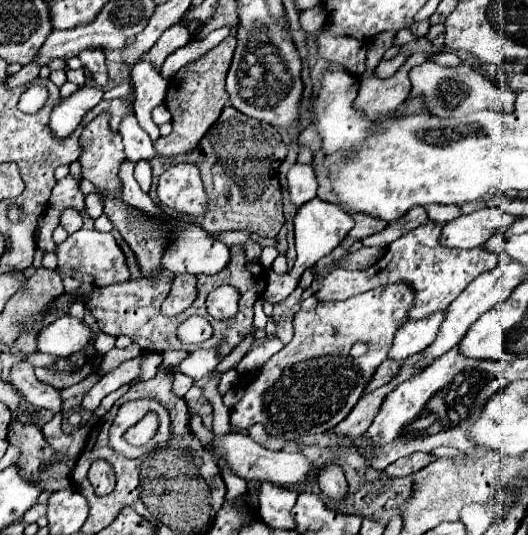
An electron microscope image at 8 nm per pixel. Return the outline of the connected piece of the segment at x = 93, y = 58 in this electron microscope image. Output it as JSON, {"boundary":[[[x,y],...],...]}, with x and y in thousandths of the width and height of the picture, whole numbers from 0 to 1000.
{"boundary":[[[159,93],[148,105],[159,120],[159,127],[174,138],[174,150],[186,161],[205,161],[205,127],[201,127],[201,108],[193,93]]]}

